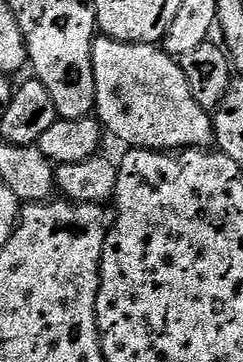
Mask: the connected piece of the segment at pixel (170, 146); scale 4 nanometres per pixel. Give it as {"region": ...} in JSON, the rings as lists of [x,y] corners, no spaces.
{"region":[[[98,37],[93,41],[93,68],[97,90],[96,118],[102,128],[121,143],[147,151],[176,153],[186,149],[205,149],[214,142],[213,121],[191,97],[191,85],[183,73],[180,62],[160,46],[151,43],[120,43],[114,39]]]}

